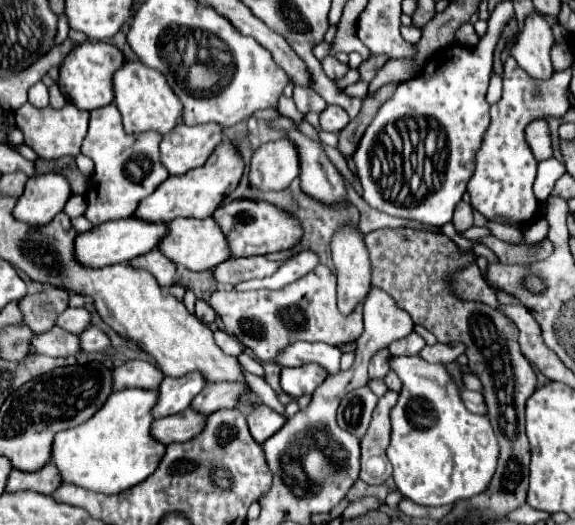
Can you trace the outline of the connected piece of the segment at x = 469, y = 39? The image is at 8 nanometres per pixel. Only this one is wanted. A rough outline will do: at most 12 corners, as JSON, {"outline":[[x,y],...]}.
{"outline":[[468,22],[456,31],[454,40],[475,47],[481,38]]}

